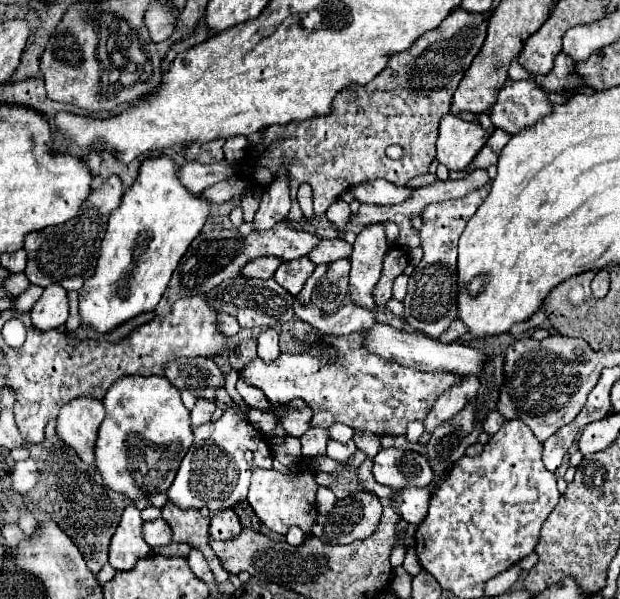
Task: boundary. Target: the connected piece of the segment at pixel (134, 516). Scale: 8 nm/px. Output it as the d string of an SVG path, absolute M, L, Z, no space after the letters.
M134 505L126 507L120 525L112 535L110 551L108 551L108 561L116 571L132 569L138 559L150 555L152 549L146 545L142 537L142 523L144 519L140 517L140 511Z

